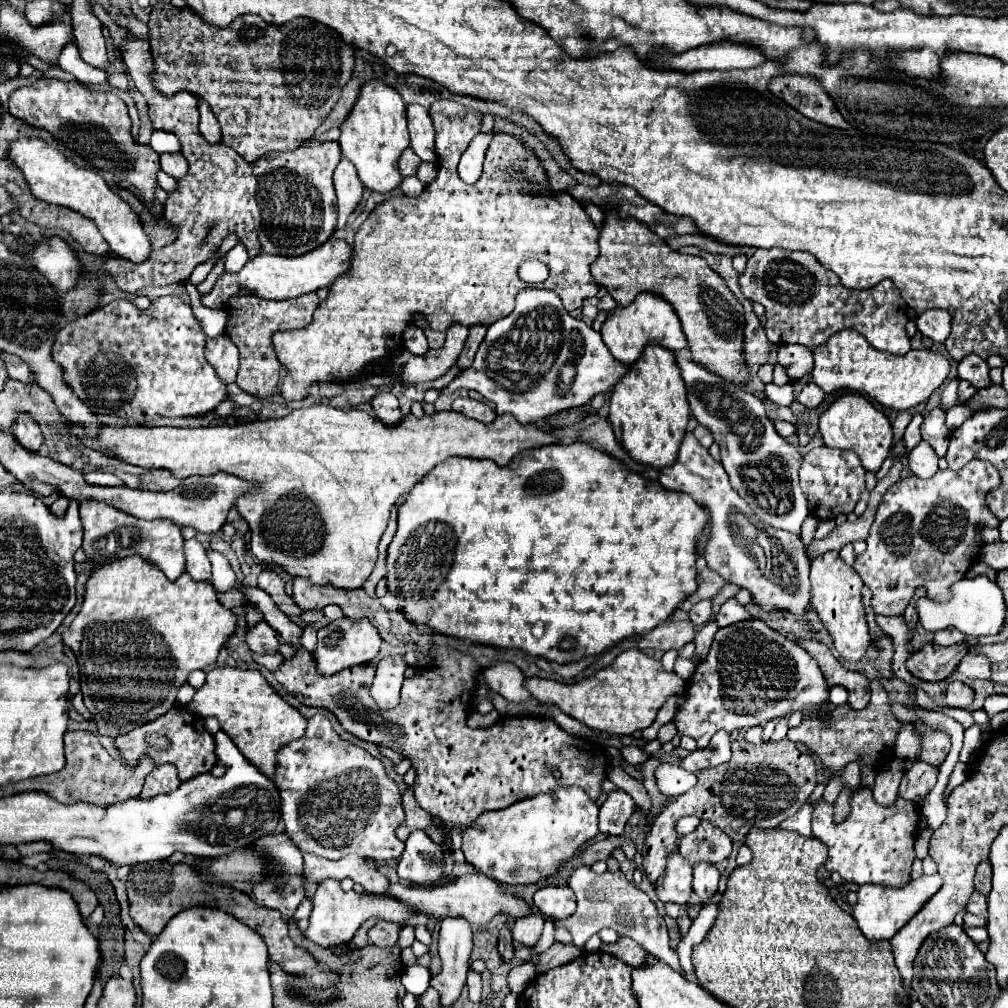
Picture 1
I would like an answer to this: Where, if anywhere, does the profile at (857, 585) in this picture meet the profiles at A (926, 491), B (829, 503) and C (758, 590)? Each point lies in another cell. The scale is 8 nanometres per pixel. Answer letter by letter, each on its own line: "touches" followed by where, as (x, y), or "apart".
A: touches (859, 576)
B: apart
C: touches (809, 584)

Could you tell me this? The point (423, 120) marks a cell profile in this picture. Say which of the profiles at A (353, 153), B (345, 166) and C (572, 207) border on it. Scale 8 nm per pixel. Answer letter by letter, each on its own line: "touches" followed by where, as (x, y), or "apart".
A: touches (407, 125)
B: apart
C: touches (435, 134)

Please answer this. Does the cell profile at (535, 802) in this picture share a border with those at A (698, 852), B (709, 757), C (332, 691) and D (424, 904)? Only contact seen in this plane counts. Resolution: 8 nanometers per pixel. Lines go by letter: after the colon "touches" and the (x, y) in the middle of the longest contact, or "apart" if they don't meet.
A: apart
B: apart
C: touches (532, 796)
D: touches (488, 877)

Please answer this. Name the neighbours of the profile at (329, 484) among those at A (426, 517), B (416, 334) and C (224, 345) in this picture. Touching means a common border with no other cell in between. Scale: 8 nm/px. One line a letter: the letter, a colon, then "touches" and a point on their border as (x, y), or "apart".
A: touches (480, 458)
B: apart
C: apart

